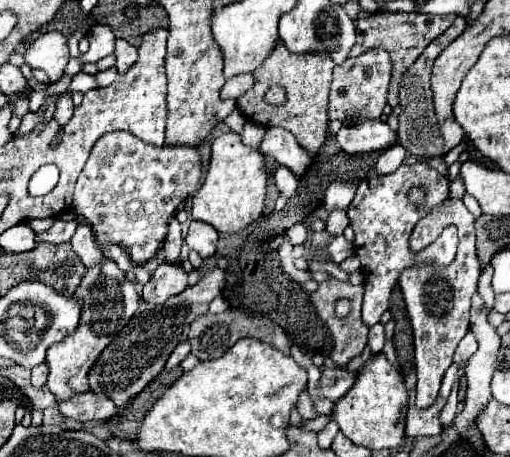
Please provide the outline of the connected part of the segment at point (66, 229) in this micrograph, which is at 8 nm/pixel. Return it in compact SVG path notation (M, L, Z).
M57 219L49 231L37 235L35 239L37 241L51 241L51 243L65 243L65 241L69 241L73 237L75 227L77 227L75 221L61 221L61 219Z

